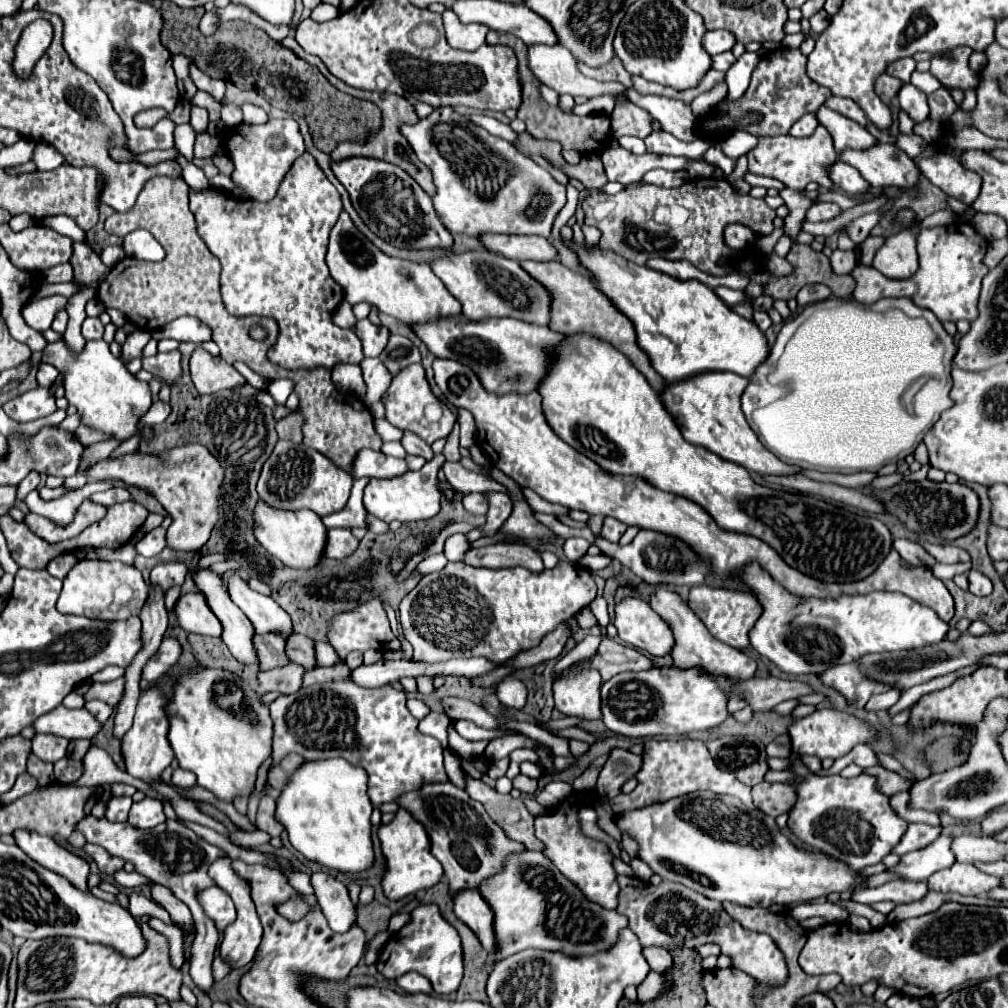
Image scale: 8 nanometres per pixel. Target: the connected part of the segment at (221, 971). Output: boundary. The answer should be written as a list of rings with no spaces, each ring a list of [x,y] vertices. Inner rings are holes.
[[[216,957],[216,959],[214,959],[212,971],[214,971],[214,979],[216,979],[216,981],[222,981],[222,979],[230,973],[230,969],[232,969],[232,967],[230,967],[226,961],[222,961],[220,957]]]

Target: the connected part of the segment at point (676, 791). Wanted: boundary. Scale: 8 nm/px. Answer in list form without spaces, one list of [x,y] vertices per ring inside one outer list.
[[[650,739],[644,745],[644,765],[640,769],[640,773],[636,775],[638,785],[631,796],[623,797],[623,807],[618,807],[617,796],[610,799],[610,805],[615,814],[620,811],[629,811],[642,807],[642,805],[652,805],[652,801],[666,801],[670,797],[680,797],[686,793],[694,793],[694,791],[714,791],[714,793],[722,793],[722,795],[734,795],[738,799],[742,799],[743,804],[748,809],[752,809],[752,797],[750,787],[742,785],[732,773],[720,771],[712,757],[710,751],[706,747],[706,743],[702,741],[694,741],[694,739],[678,739],[678,741],[656,741]]]

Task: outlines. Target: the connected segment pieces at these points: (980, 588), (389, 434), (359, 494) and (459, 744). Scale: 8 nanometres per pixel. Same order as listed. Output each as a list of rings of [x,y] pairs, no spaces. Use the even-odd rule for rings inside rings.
[[[970,569],[968,579],[970,579],[970,593],[980,595],[980,597],[986,597],[986,595],[992,593],[992,581],[986,575]]]
[[[385,418],[374,419],[374,427],[384,442],[400,441],[403,436],[403,431],[395,428]]]
[[[358,479],[354,481],[352,485],[352,493],[350,493],[350,499],[346,503],[346,507],[334,515],[326,515],[322,517],[322,523],[330,529],[330,527],[362,527],[366,529],[368,523],[366,523],[366,509],[363,505],[363,491],[366,487],[366,481],[368,479]]]
[[[452,725],[448,727],[448,747],[463,759],[472,759],[483,754],[488,741],[472,742],[462,738]]]

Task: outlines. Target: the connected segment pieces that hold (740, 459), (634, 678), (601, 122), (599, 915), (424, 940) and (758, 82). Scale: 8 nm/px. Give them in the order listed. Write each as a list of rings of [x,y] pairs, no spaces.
[[[702,373],[694,381],[684,381],[682,385],[668,385],[662,391],[662,403],[672,413],[678,423],[680,417],[680,431],[686,441],[700,445],[714,455],[738,463],[748,471],[756,471],[760,475],[798,475],[802,473],[800,467],[782,463],[774,453],[770,453],[760,441],[758,435],[750,429],[742,409],[740,397],[748,387],[746,377],[738,377],[734,373]]]
[[[648,669],[640,673],[618,673],[602,683],[602,713],[604,725],[626,737],[654,735],[686,735],[706,731],[728,719],[726,695],[710,677],[698,671],[680,669]]]
[[[490,31],[486,37],[486,43],[500,43],[500,45],[510,45],[518,57],[518,70],[520,73],[520,82],[524,85],[522,89],[522,105],[518,109],[518,119],[522,119],[526,123],[526,129],[538,137],[538,139],[556,139],[562,143],[564,149],[572,149],[578,153],[594,153],[594,151],[602,151],[610,147],[612,141],[612,133],[610,133],[610,117],[604,115],[588,115],[588,117],[576,117],[576,115],[564,115],[564,111],[550,107],[542,95],[540,95],[540,87],[542,83],[532,75],[530,67],[528,67],[528,55],[526,55],[526,45],[522,41],[518,41],[518,37],[510,35],[510,33],[498,33],[498,31]]]
[[[538,851],[508,857],[504,871],[486,881],[480,887],[480,893],[494,909],[494,931],[498,933],[500,959],[524,949],[542,949],[568,957],[592,955],[612,949],[618,943],[620,929],[628,927],[624,915],[616,909],[604,909],[598,903],[588,901],[584,893]]]
[[[424,903],[412,909],[410,921],[394,935],[388,939],[388,943],[382,947],[376,969],[386,977],[386,979],[396,979],[408,971],[418,971],[420,975],[428,977],[432,981],[432,987],[440,995],[454,993],[464,977],[464,957],[462,957],[462,943],[458,931],[440,915],[438,905],[434,903]]]
[[[776,47],[774,51],[768,51],[760,59],[758,67],[752,73],[750,87],[746,89],[742,99],[738,99],[734,103],[720,101],[716,107],[716,121],[708,123],[708,125],[698,125],[698,129],[704,135],[722,139],[726,135],[724,129],[728,129],[738,115],[742,115],[746,111],[758,111],[764,115],[764,119],[758,125],[746,127],[746,131],[750,131],[754,135],[760,135],[760,133],[784,135],[798,121],[798,117],[802,117],[804,113],[810,113],[810,111],[818,111],[830,95],[832,95],[832,91],[828,87],[822,87],[822,85],[810,81],[810,77],[806,75],[806,57],[800,53],[800,49]]]

